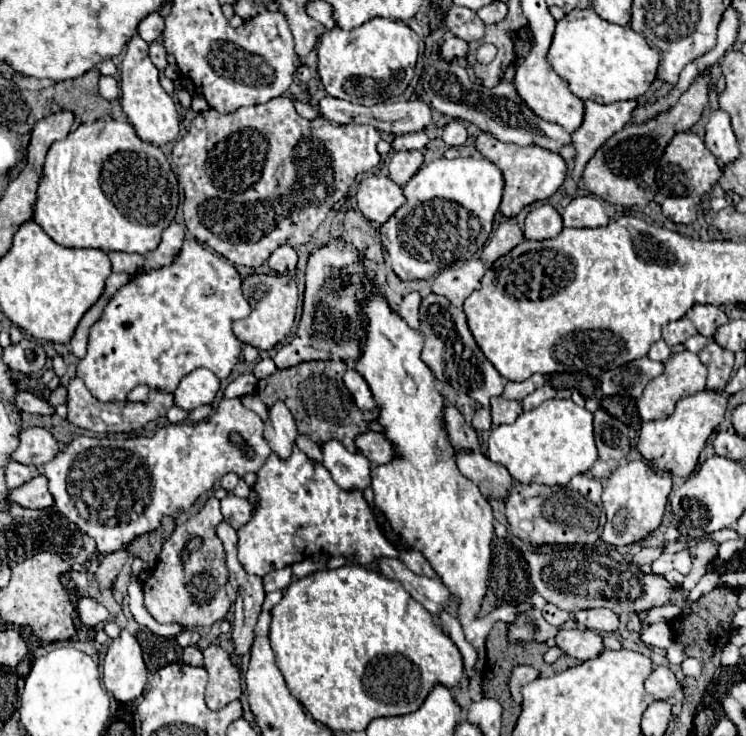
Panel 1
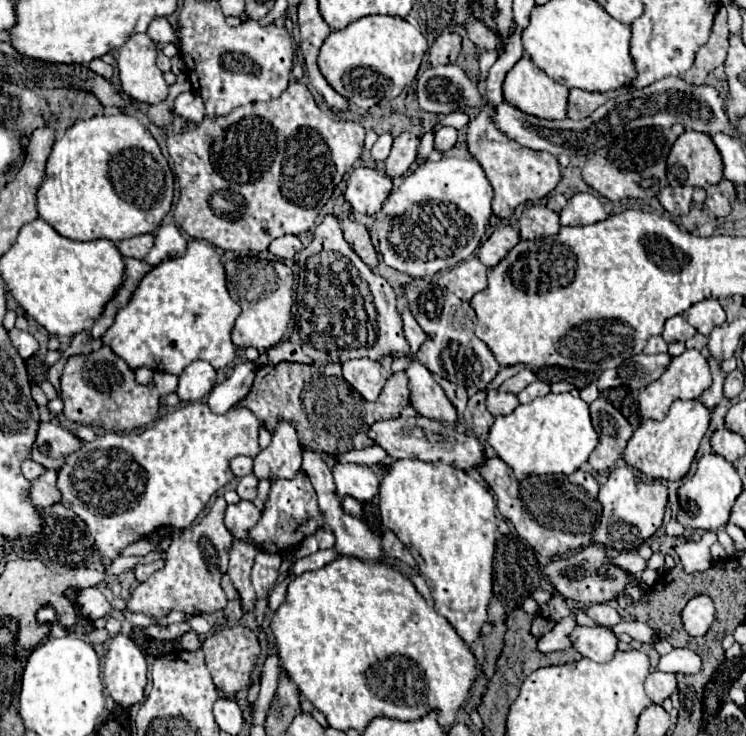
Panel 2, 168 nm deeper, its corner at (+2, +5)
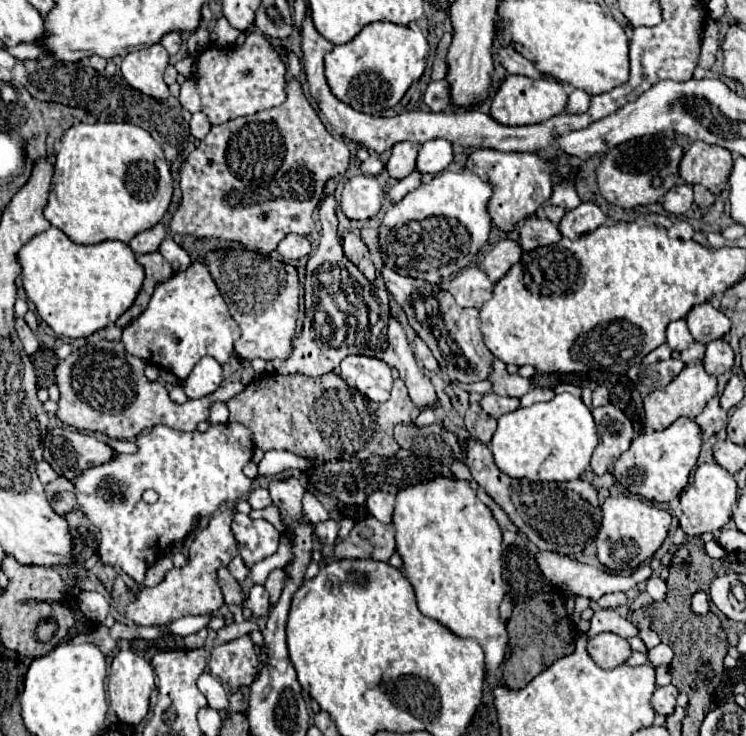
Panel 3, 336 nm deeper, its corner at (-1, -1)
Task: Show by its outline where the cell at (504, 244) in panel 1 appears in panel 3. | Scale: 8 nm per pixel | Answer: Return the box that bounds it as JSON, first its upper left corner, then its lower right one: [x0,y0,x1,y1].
[482,238,522,282]

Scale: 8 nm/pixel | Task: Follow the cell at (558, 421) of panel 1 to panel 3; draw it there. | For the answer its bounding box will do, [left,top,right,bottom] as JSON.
[490,394,596,482]

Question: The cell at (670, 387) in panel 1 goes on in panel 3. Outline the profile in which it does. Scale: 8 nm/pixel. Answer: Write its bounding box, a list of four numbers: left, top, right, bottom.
[644,362,716,430]

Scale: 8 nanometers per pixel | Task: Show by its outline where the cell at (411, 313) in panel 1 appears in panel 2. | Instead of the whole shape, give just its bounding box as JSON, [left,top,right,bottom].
[403,310,425,352]

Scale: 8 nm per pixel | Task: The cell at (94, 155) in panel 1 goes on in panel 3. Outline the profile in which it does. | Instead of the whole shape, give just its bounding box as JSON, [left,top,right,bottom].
[44,122,174,244]

